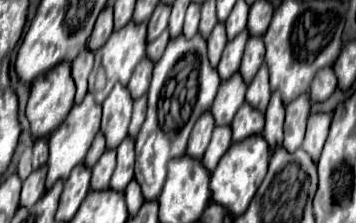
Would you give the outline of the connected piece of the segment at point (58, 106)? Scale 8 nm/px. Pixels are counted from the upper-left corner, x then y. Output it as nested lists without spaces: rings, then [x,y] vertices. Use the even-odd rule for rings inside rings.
[[[59,63],[33,81],[27,103],[33,139],[47,139],[57,131],[73,107],[73,97],[75,83],[71,79],[69,63]]]

